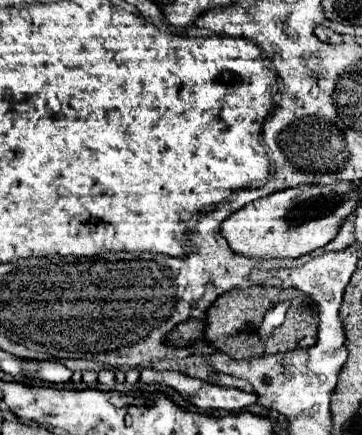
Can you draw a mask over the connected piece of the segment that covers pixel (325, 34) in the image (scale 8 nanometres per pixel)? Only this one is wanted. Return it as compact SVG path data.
M318 25L318 27L314 29L314 33L318 35L318 39L322 39L322 41L326 41L326 43L342 43L342 41L344 41L340 33L336 33L336 31L332 31L332 29L324 27L324 25Z

